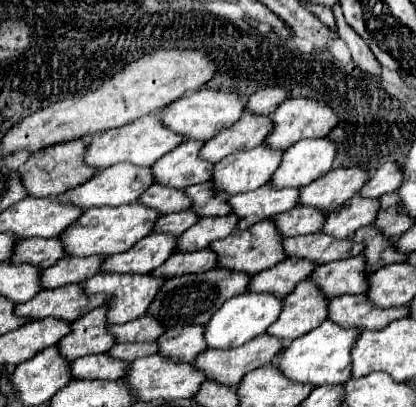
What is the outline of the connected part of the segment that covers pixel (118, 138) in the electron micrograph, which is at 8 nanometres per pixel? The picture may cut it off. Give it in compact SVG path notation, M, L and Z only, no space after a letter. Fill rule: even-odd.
M148 114L148 116L138 118L136 122L130 122L128 126L120 126L116 130L106 130L106 132L94 134L86 144L84 162L86 162L86 166L96 168L96 170L104 170L104 168L120 164L120 162L130 162L134 166L152 166L152 162L156 162L168 150L176 148L180 142L182 142L182 138L178 134L170 132L168 128L164 128L160 124L160 116Z

